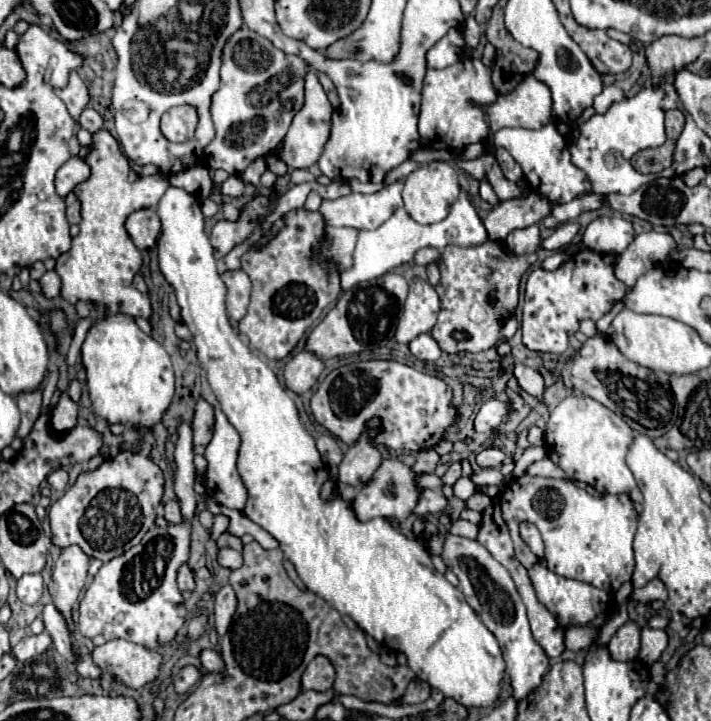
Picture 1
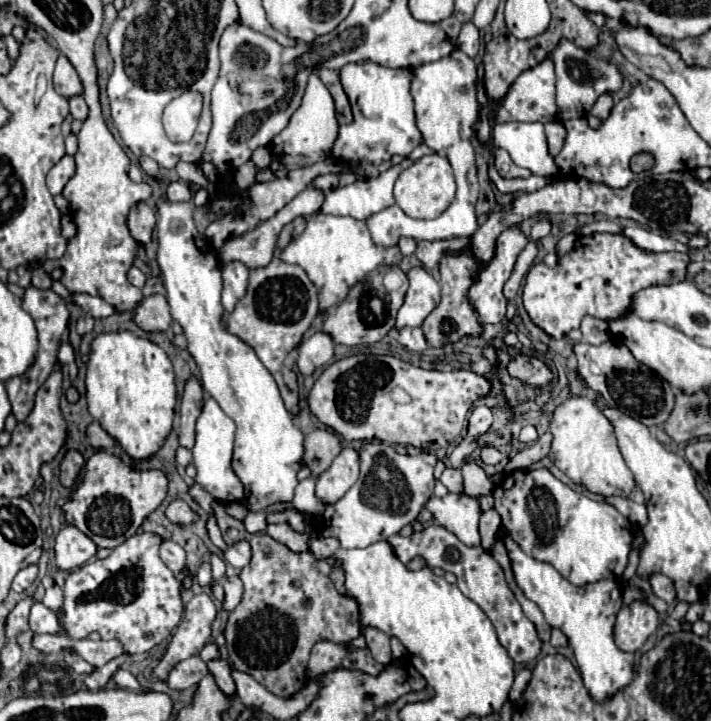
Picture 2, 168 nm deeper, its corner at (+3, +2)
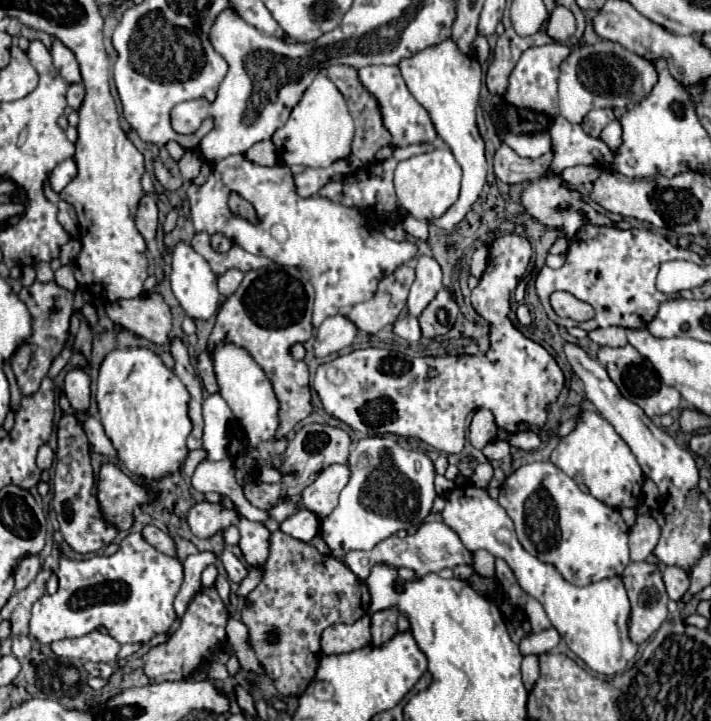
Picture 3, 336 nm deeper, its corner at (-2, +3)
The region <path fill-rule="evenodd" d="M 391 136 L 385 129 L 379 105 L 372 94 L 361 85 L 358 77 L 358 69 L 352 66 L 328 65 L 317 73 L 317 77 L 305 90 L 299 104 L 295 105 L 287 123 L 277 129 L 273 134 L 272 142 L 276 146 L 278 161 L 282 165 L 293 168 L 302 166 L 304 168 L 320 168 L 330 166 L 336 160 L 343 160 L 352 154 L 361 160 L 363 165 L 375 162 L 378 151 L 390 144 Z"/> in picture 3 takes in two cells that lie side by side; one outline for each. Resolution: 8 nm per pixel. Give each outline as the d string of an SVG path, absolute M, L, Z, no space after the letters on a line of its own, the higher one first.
M328 65L324 69L329 80L337 86L341 95L344 96L349 109L349 115L354 120L355 133L352 140L352 155L361 160L363 165L375 162L378 151L384 147L388 147L391 141L391 136L385 129L381 114L379 113L379 105L377 105L374 96L361 85L358 69L344 65Z
M323 69L305 90L301 101L291 111L287 123L273 134L272 142L282 165L290 168L294 167L293 164L297 164L296 167L320 168L350 157L354 133L354 120L349 115L346 100Z

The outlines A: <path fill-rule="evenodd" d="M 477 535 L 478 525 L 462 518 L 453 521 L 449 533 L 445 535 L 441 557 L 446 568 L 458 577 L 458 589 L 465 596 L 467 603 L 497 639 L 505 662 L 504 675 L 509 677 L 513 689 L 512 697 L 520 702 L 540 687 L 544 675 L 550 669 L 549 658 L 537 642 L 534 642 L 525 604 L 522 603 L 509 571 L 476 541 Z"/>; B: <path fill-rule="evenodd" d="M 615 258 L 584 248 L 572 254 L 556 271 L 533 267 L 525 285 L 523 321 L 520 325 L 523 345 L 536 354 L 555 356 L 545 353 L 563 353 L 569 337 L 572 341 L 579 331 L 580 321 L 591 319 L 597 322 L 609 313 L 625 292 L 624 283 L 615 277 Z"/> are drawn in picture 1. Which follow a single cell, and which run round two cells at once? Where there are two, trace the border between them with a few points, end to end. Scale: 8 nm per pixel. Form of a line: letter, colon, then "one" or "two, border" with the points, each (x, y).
A: two, border (449, 533), (462, 536), (475, 539)
B: one

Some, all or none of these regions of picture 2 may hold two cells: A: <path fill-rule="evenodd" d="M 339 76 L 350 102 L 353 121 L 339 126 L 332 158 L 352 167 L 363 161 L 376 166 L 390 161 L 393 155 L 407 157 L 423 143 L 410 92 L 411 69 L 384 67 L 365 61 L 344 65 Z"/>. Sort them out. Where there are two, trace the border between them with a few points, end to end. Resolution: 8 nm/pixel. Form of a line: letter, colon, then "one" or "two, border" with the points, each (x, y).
A: one

